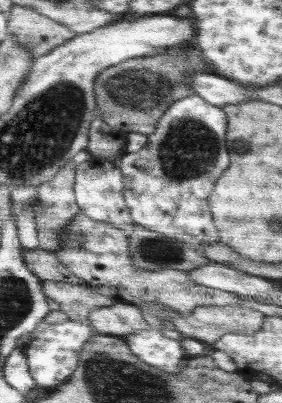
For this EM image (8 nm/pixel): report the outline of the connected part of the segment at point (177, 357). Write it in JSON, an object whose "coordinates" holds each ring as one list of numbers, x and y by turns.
{"coordinates":[[155,326,122,338,129,345,131,353,144,364,158,368,168,374,180,373,180,365,187,358,181,343,166,338]]}

